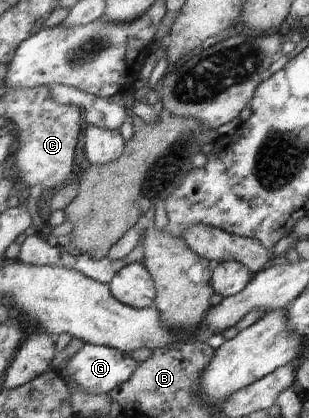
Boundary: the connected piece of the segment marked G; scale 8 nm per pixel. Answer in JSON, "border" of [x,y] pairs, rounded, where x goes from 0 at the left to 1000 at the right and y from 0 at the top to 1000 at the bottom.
{"border":[[[272,821],[220,864],[217,885],[275,938],[353,943],[405,919],[447,876],[443,861],[392,835]]]}

